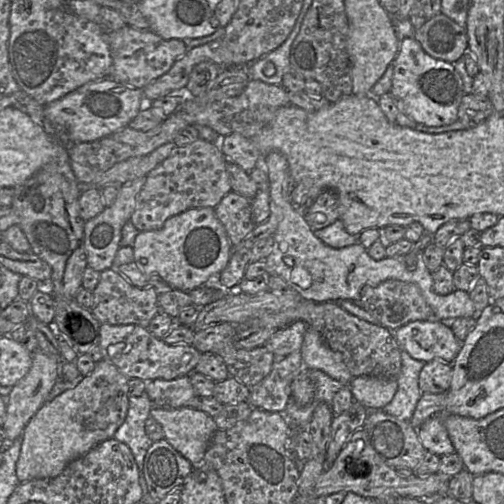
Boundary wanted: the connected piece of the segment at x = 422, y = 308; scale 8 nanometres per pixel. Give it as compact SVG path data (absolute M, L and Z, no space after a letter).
M390 279L373 288L364 286L359 299L354 302L375 317L382 327L392 332L413 321L438 321L419 287L410 282Z

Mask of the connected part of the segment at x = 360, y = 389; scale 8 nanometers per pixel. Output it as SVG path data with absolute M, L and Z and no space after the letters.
M359 376L351 380L349 387L354 401L368 410L381 410L392 401L398 382L397 379Z

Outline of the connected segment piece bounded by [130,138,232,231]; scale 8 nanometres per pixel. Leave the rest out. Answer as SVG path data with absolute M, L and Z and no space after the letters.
M199 138L178 147L146 176L146 182L137 196L131 222L139 231L157 230L163 227L167 219L188 209L215 208L232 191L226 164L227 158L219 142L212 143Z

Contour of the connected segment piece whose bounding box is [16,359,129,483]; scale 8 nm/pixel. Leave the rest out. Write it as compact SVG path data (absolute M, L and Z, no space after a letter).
M106 359L96 362L94 370L83 376L80 383L46 402L23 431L21 453L16 474L21 483L35 479L54 478L60 475L73 460L85 455L96 445L114 437L125 421L129 407L129 378Z

